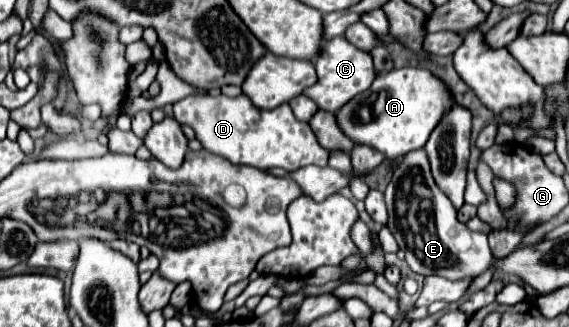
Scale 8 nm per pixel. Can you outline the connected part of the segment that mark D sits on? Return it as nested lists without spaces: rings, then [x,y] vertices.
[[[223,94],[219,96],[186,96],[174,102],[174,118],[180,124],[194,128],[196,138],[202,146],[222,156],[234,164],[248,164],[260,170],[268,168],[284,168],[284,170],[298,170],[298,166],[328,166],[328,156],[306,122],[300,122],[290,112],[288,104],[282,104],[270,112],[257,108],[251,100],[241,94],[230,98]]]

